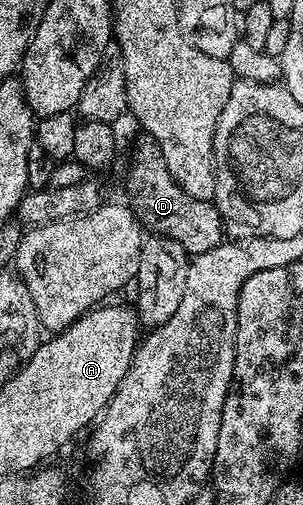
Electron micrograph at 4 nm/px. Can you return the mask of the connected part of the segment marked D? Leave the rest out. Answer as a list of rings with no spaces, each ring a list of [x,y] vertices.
[[[141,132],[139,136],[136,146],[132,149],[132,166],[128,169],[127,200],[136,220],[149,234],[169,237],[174,239],[174,243],[182,243],[189,255],[218,247],[220,242],[225,240],[226,234],[215,204],[186,195],[186,191],[178,187],[174,175],[170,175],[166,159],[162,159],[162,151],[156,140],[146,132]]]

